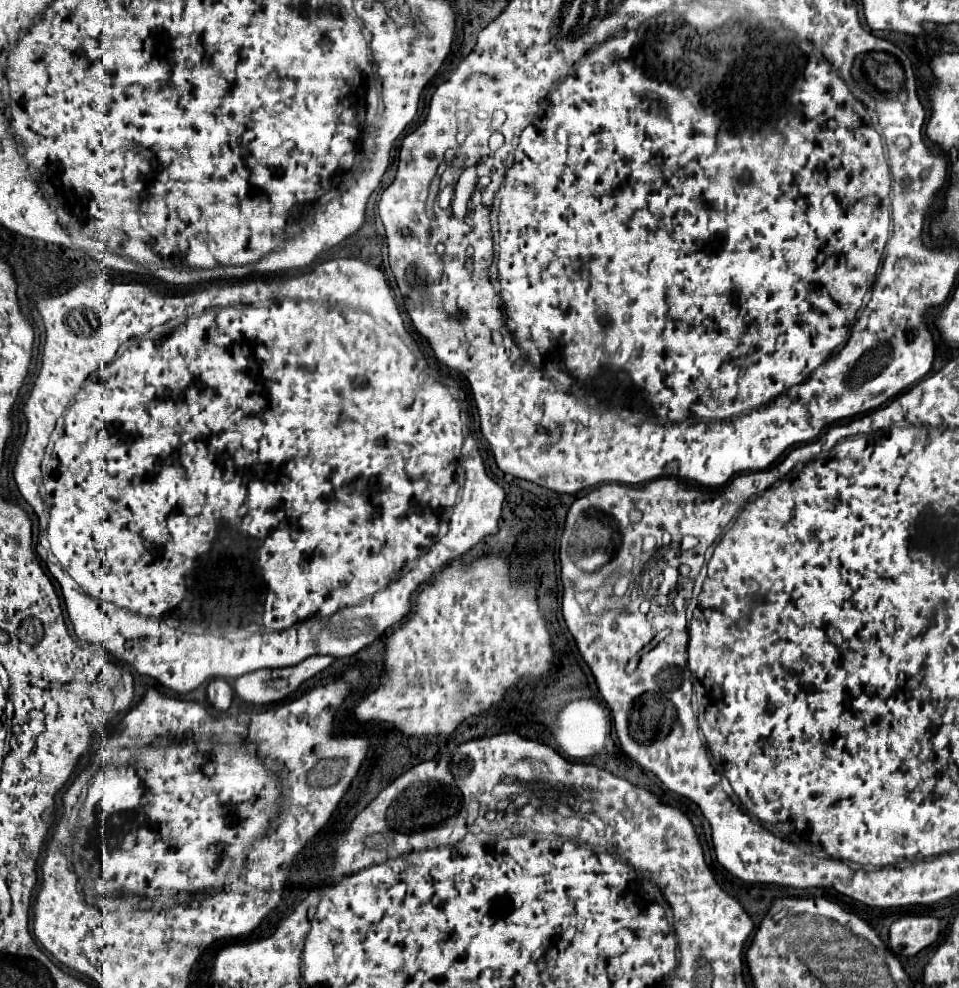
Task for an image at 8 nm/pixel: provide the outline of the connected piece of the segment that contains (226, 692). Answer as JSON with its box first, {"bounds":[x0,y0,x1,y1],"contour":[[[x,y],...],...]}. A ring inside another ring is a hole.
{"bounds":[207,679,233,711],"contour":[[[211,679],[207,685],[207,699],[215,709],[227,711],[233,699],[233,689],[225,679]]]}

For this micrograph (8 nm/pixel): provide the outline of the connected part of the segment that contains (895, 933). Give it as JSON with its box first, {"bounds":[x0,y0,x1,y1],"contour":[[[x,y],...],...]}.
{"bounds":[889,915,939,957],"contour":[[[905,915],[889,929],[891,951],[903,957],[917,955],[921,949],[937,941],[939,931],[939,919],[931,915]]]}

